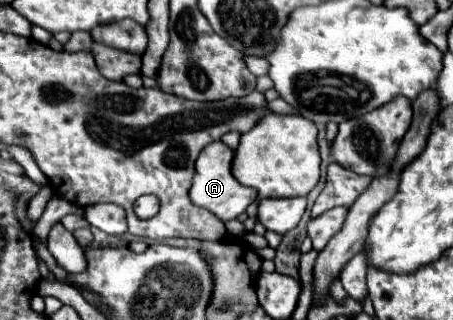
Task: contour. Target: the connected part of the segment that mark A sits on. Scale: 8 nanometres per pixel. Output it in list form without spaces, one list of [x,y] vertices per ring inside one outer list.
[[[221,141],[209,143],[197,157],[195,177],[193,177],[193,183],[191,183],[191,189],[189,189],[189,197],[191,197],[193,205],[211,211],[223,223],[231,221],[231,219],[237,219],[257,199],[255,189],[237,183],[235,177],[231,175],[231,159],[233,159],[233,151],[225,143],[221,143]]]

